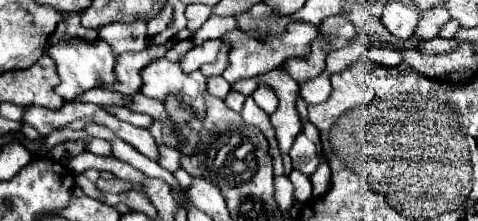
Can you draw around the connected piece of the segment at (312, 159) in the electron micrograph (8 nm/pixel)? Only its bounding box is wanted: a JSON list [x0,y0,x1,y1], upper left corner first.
[290,132,320,176]

